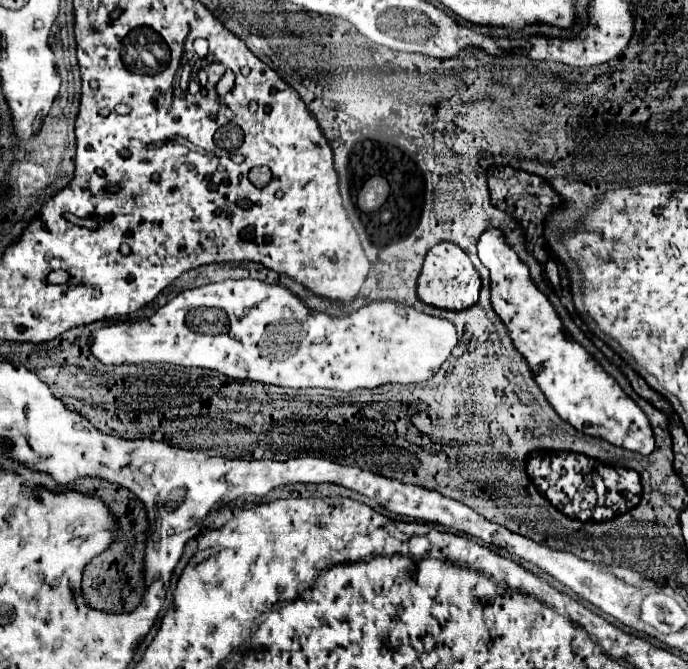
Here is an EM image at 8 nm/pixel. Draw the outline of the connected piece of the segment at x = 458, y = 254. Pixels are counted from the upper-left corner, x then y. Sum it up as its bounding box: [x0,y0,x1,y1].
[418,242,480,310]

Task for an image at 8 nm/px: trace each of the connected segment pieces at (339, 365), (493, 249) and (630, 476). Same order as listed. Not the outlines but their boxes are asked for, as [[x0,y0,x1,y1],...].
[[92,280,458,392],[478,228,654,454],[526,450,642,522]]

